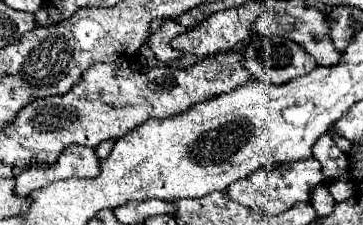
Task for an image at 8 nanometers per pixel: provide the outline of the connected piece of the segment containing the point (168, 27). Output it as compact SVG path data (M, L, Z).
M167 20L159 30L155 30L155 32L149 36L147 42L149 42L149 46L151 46L151 50L155 52L155 56L157 56L159 62L171 64L173 60L179 60L179 58L181 58L181 54L179 54L177 50L173 50L169 42L171 42L175 36L183 34L183 32L185 32L185 28L183 28L181 24L173 22L173 20Z

